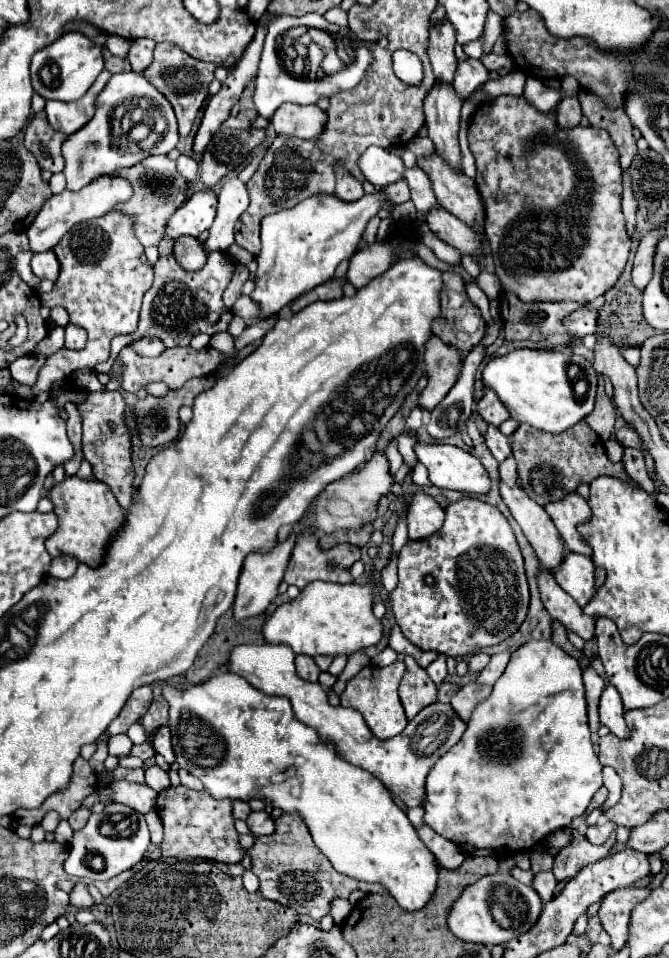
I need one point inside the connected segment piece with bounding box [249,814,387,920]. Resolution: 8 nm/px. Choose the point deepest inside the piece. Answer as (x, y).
(291, 871)

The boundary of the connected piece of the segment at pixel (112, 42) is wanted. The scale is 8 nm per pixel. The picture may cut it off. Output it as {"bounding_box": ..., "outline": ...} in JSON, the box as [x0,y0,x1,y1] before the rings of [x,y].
{"bounding_box":[105,36,129,58],"outline":[[[109,36],[105,46],[109,48],[111,54],[115,54],[119,58],[127,58],[127,54],[129,54],[129,40],[125,40],[121,36]]]}

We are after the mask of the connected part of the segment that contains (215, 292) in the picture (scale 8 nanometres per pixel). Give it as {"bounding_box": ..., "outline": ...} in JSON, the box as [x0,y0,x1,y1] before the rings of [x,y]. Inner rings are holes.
{"bounding_box":[95,252,235,372],"outline":[[[211,252],[205,268],[199,270],[199,272],[183,270],[174,256],[159,258],[157,264],[155,264],[155,282],[143,296],[139,328],[133,332],[133,336],[117,336],[117,338],[113,338],[111,340],[111,356],[109,356],[109,360],[97,364],[95,372],[107,372],[111,368],[111,364],[113,364],[115,354],[119,354],[119,350],[123,346],[127,346],[131,340],[139,340],[143,336],[157,336],[157,338],[161,338],[165,342],[167,348],[173,348],[173,346],[187,346],[189,340],[197,332],[211,332],[213,334],[213,332],[227,330],[233,314],[227,312],[227,308],[223,306],[221,294],[227,288],[233,270],[235,270],[235,262],[225,252]],[[199,304],[205,304],[205,318],[195,312]]]}

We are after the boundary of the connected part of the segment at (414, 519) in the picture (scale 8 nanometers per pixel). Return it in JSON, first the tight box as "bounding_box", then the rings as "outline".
{"bounding_box":[407,492,445,540],"outline":[[[425,492],[413,494],[411,504],[407,508],[407,528],[411,540],[435,534],[437,528],[443,526],[443,520],[445,520],[445,510],[435,502],[433,496]]]}

